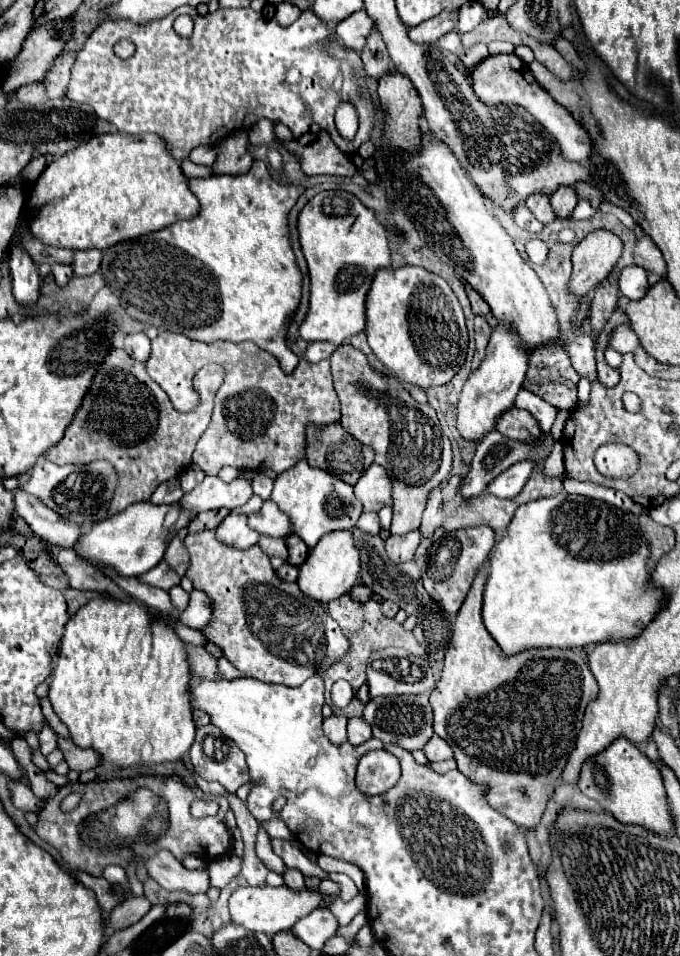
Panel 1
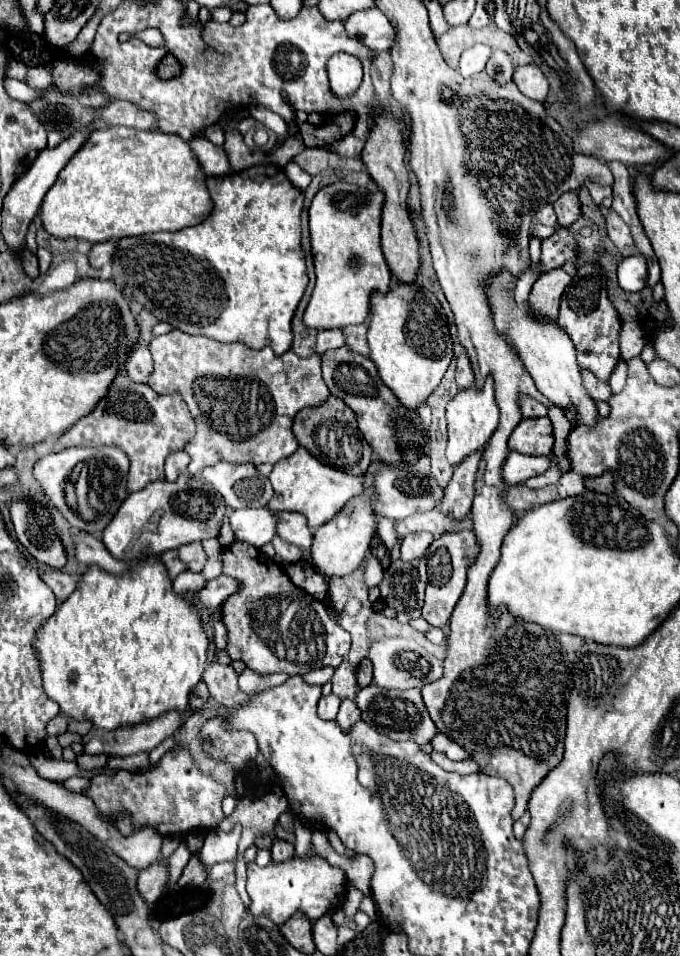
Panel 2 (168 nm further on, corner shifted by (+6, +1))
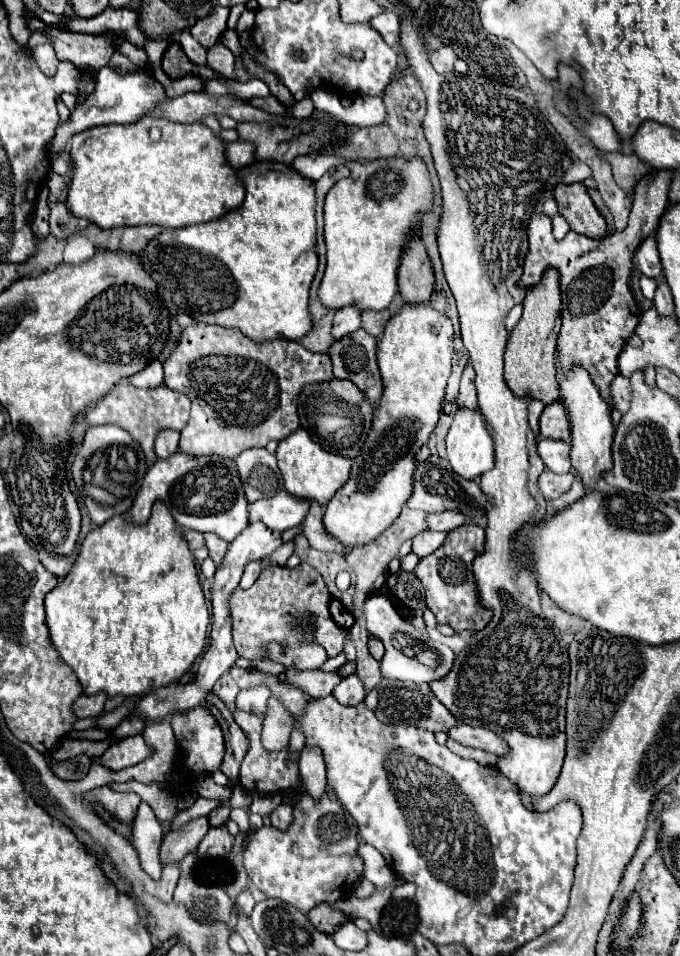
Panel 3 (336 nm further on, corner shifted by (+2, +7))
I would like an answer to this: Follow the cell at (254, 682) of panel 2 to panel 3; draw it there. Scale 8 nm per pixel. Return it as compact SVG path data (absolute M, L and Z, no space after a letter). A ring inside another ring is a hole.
M294 667L286 668L286 677L290 682L294 682L296 686L300 686L306 694L310 694L312 698L326 698L332 694L334 686L338 684L340 674L338 672L320 672L320 670L298 671Z

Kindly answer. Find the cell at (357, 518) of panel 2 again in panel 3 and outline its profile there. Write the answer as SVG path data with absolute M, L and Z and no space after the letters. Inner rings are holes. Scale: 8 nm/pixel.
M404 304L402 310L394 314L390 322L386 324L384 336L378 342L378 366L382 372L384 392L374 408L372 428L360 448L360 454L352 460L350 478L330 498L330 504L326 506L326 514L324 514L326 530L334 538L338 538L342 544L356 548L374 540L378 534L384 532L384 528L388 528L396 520L402 506L410 498L414 490L414 468L418 464L416 454L434 432L440 410L442 410L444 390L446 390L446 382L452 368L452 348L454 348L454 338L452 338L450 318L432 310L428 304L424 306Z

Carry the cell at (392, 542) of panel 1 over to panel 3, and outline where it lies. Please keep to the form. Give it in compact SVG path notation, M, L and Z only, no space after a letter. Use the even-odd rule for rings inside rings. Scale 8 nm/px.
M420 532L412 540L412 552L418 558L426 558L428 554L432 554L434 550L438 550L444 544L446 536L448 536L448 532Z

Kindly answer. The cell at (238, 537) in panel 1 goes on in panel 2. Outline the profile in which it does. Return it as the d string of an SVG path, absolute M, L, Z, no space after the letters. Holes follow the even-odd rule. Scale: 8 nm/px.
M268 508L232 510L230 526L236 540L250 542L254 548L260 548L274 538L274 514Z

